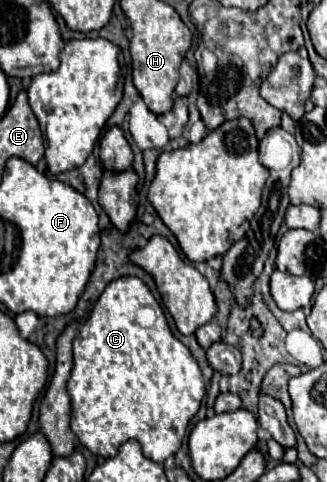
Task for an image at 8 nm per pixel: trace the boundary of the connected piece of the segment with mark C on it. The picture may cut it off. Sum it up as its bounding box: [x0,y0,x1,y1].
[68,277,206,463]

